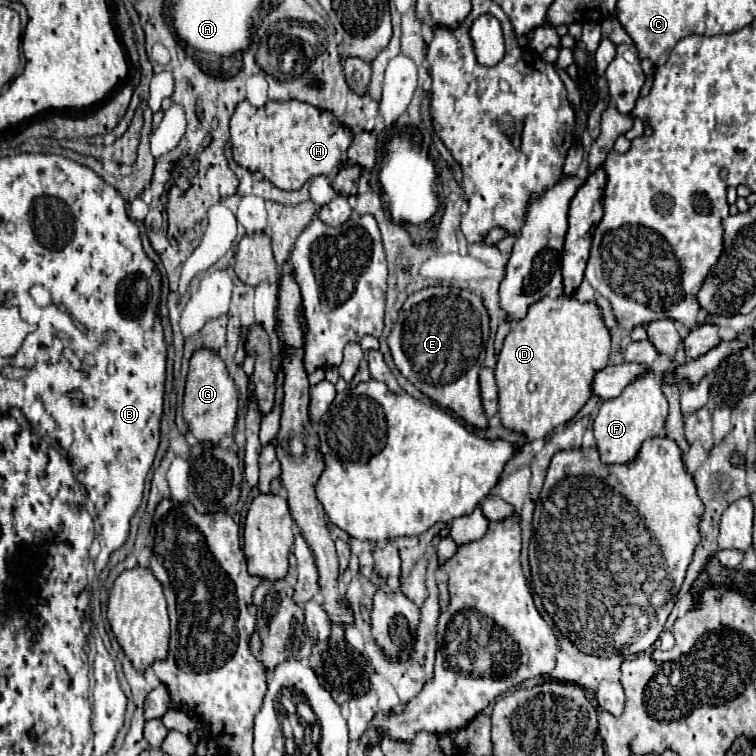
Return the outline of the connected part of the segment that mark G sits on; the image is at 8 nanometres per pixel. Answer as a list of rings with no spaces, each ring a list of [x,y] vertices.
[[[199,349],[191,357],[187,385],[185,385],[183,417],[189,425],[189,431],[197,437],[199,443],[203,443],[203,447],[217,445],[235,427],[235,419],[237,419],[235,383],[233,383],[231,375],[227,373],[225,363],[219,359],[219,355],[209,349]]]

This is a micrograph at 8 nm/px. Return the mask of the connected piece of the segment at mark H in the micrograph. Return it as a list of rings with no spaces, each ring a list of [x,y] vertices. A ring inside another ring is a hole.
[[[297,99],[269,101],[259,109],[243,101],[231,117],[231,147],[235,161],[249,171],[263,171],[265,179],[285,191],[301,189],[307,179],[327,175],[345,163],[351,141],[351,129],[341,125],[331,111]]]

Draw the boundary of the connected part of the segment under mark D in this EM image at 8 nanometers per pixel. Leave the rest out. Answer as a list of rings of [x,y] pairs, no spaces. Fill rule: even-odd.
[[[561,295],[559,299],[541,299],[529,307],[525,319],[515,323],[505,337],[497,359],[495,381],[499,387],[499,419],[509,431],[523,433],[527,441],[545,439],[553,429],[571,421],[593,395],[593,379],[607,365],[611,347],[609,331],[603,323],[601,309],[595,303],[577,303],[575,297]]]

